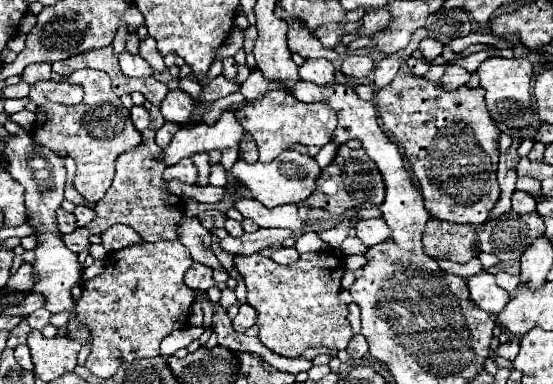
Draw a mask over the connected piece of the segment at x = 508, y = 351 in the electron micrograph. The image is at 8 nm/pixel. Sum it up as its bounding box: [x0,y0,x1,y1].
[497,339,519,361]

